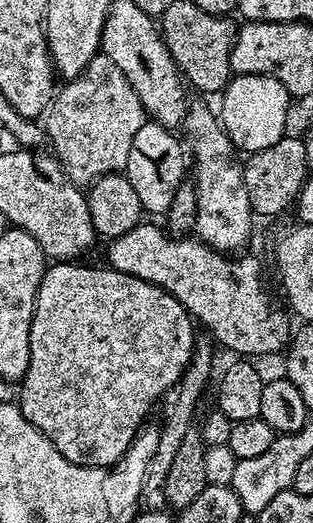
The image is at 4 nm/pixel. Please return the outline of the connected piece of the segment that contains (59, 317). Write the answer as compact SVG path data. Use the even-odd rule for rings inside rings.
M55 261L47 268L41 281L41 289L37 293L35 312L33 313L33 325L29 333L29 369L21 380L20 389L17 391L17 406L41 434L69 461L76 463L78 467L109 467L115 466L121 456L129 449L129 445L135 439L139 428L148 422L151 406L158 404L166 396L167 392L174 388L182 377L183 371L189 365L191 354L195 351L197 336L196 324L193 322L187 310L173 298L168 291L162 291L157 285L149 281L141 281L129 273L112 271L106 265L100 267L82 267L79 261Z

